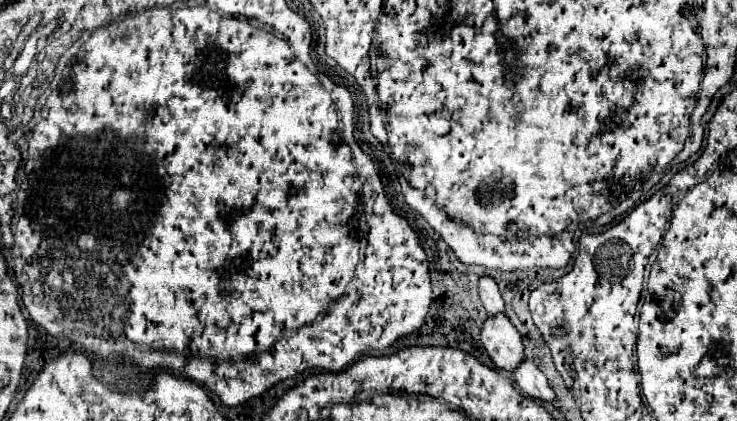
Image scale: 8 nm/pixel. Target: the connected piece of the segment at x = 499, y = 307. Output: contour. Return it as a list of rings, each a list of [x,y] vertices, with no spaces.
[[[479,277],[479,297],[487,309],[489,315],[495,315],[495,313],[503,313],[505,307],[503,307],[503,297],[499,293],[499,287],[497,283],[493,281],[493,277]]]

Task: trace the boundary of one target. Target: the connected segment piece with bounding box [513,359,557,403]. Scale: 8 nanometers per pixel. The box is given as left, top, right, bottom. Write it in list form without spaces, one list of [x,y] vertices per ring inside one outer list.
[[[523,359],[521,367],[517,367],[517,371],[513,371],[513,375],[515,375],[515,381],[523,395],[535,397],[539,401],[551,401],[551,403],[557,401],[553,389],[549,389],[547,377],[541,373],[541,369],[533,361]]]

